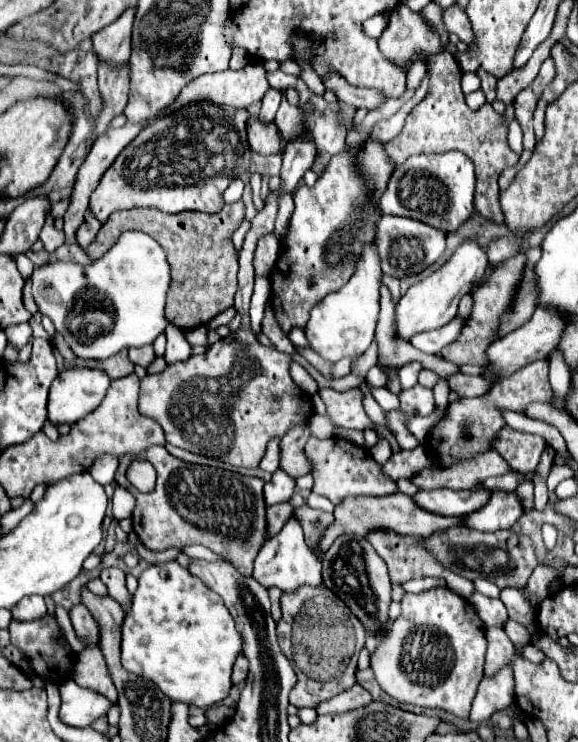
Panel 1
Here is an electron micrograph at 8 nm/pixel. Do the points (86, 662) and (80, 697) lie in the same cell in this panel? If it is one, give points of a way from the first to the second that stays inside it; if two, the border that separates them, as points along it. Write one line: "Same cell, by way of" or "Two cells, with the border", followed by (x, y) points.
Two cells, with the border (71, 678), (81, 688), (88, 688), (90, 690), (94, 690), (95, 692), (101, 694), (101, 696), (105, 696), (105, 698), (108, 698), (112, 703)

